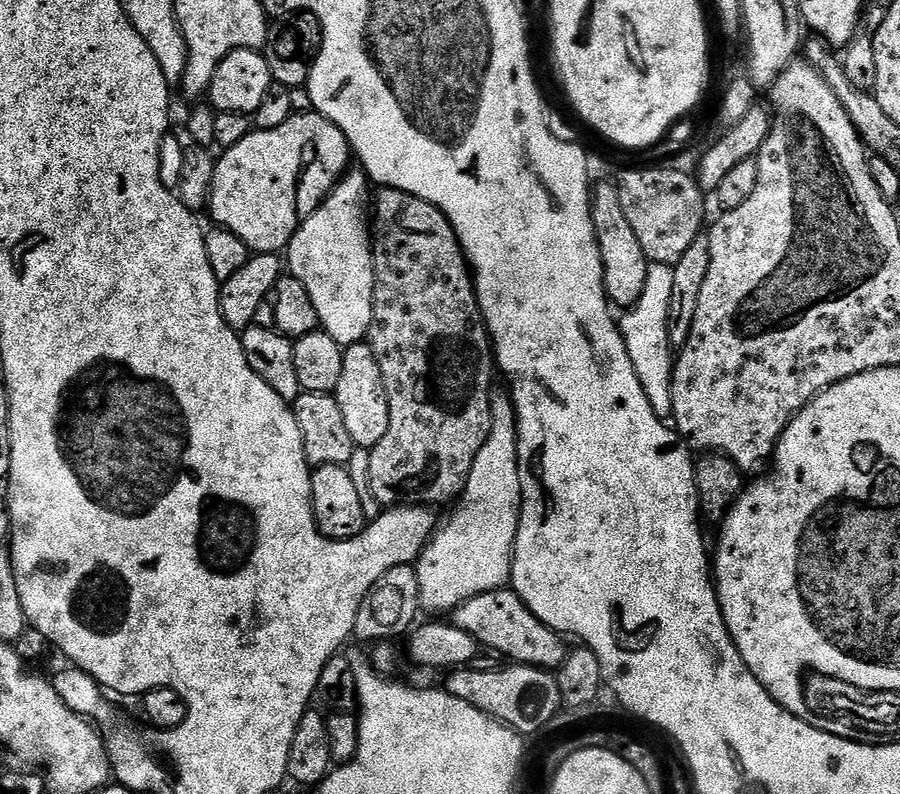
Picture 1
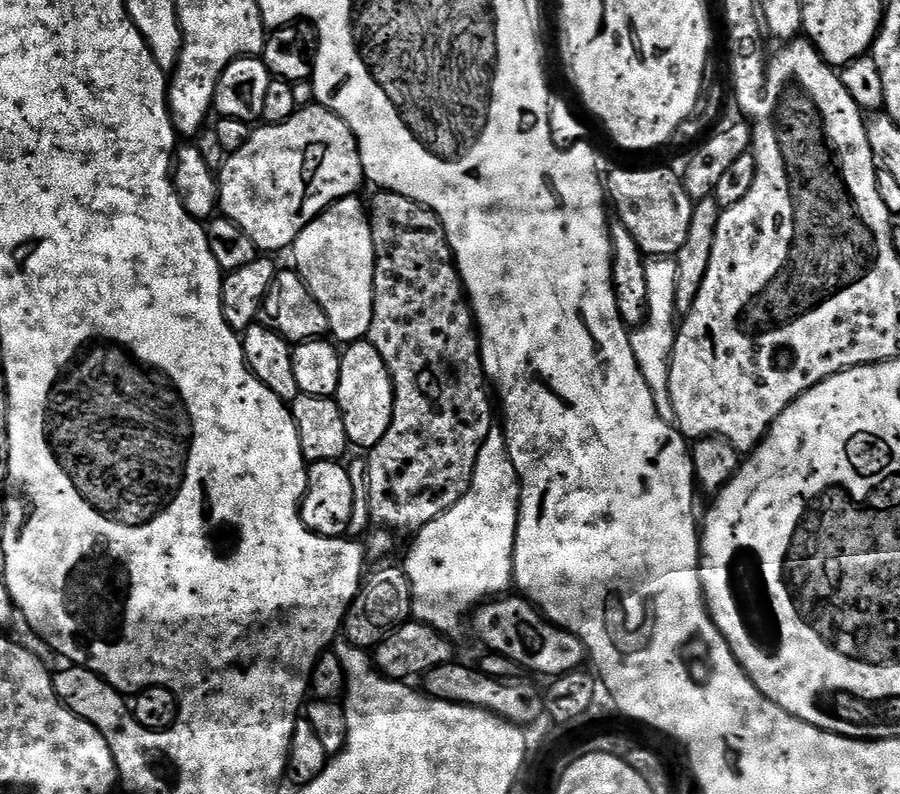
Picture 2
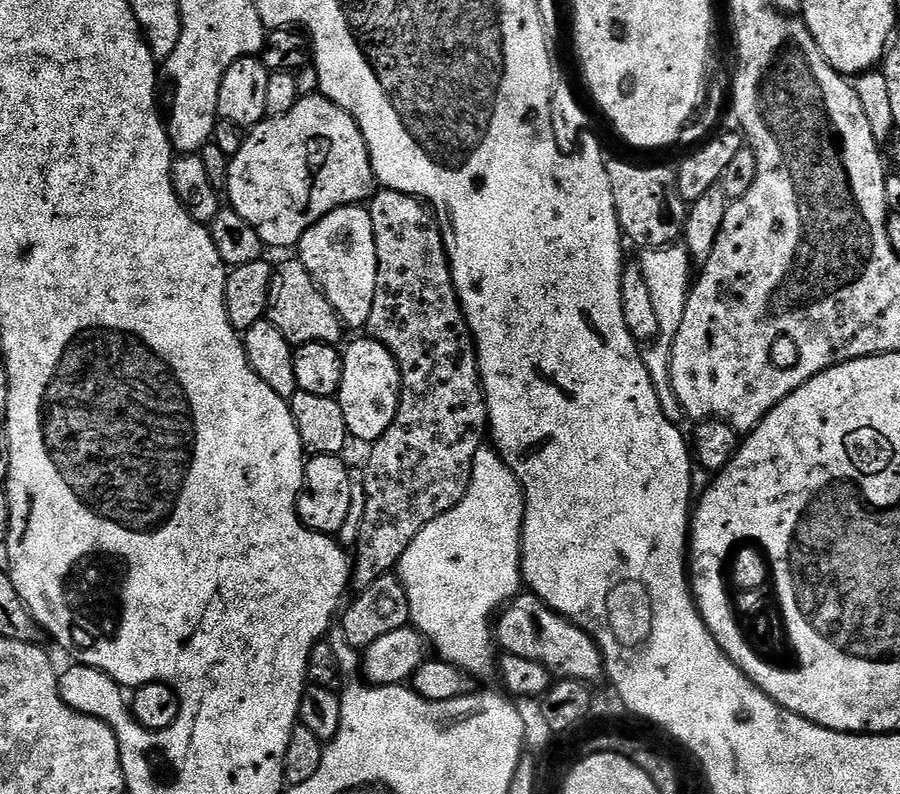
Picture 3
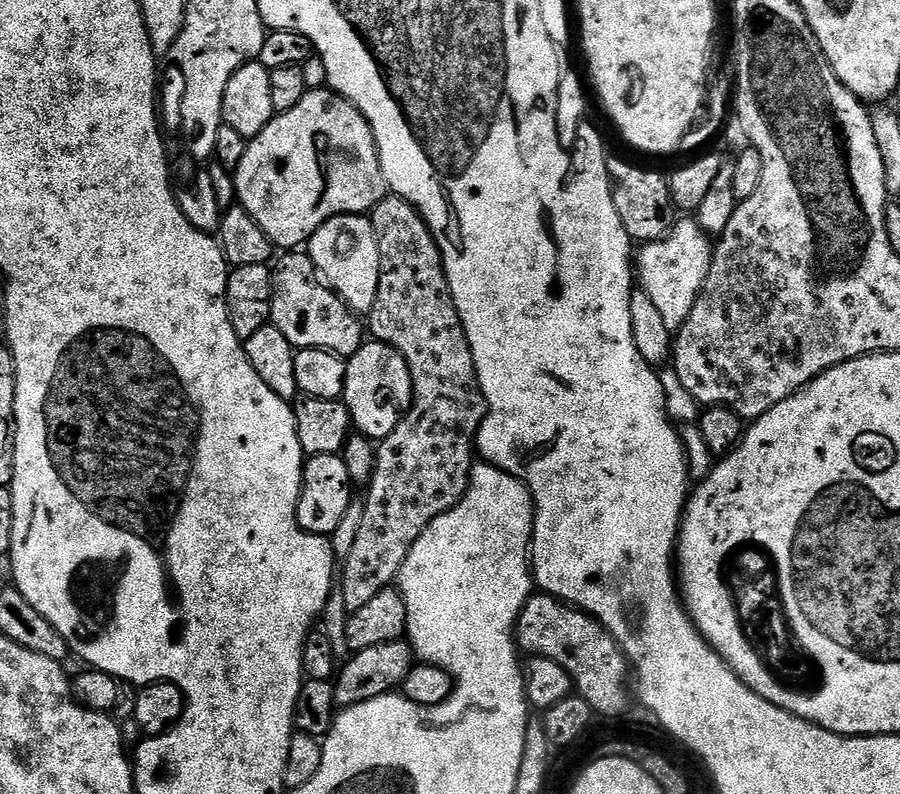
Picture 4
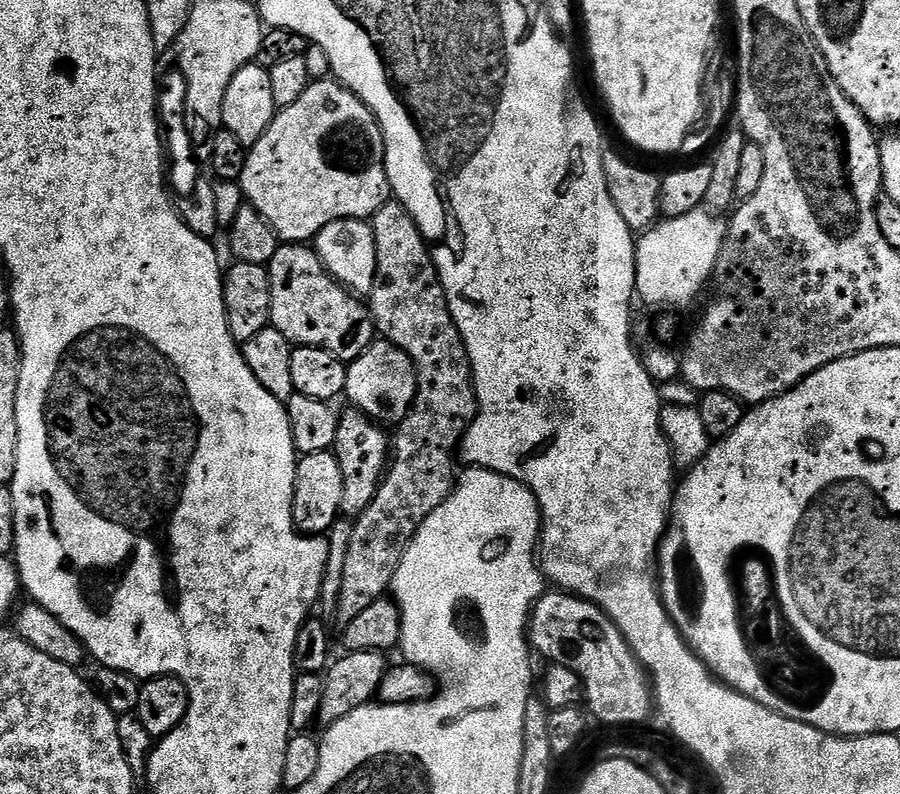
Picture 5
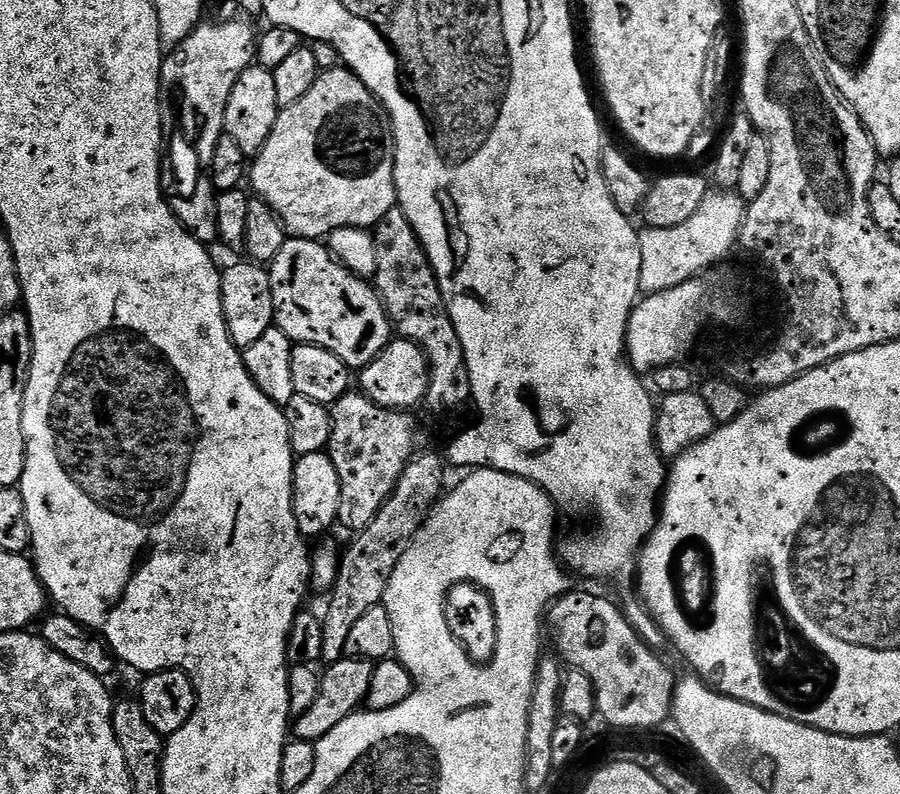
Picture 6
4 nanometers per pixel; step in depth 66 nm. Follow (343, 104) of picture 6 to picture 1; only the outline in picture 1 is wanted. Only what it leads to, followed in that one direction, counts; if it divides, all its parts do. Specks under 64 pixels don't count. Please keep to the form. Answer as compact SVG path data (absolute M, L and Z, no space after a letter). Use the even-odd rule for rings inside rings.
M313 110L310 112L301 112L289 116L286 122L282 122L276 128L261 128L248 133L246 138L242 138L242 142L238 142L234 147L227 149L223 153L224 157L215 161L216 173L214 174L214 182L212 183L212 195L210 197L210 213L212 212L213 225L230 230L234 234L238 234L238 238L242 238L242 242L246 242L246 246L256 254L276 254L281 250L287 249L292 236L298 231L305 218L321 204L325 196L336 187L338 181L345 175L346 169L349 167L348 156L350 160L350 149L348 140L342 134L342 130L338 130L338 126L334 126L334 122L330 122L325 116L321 116L319 112Z

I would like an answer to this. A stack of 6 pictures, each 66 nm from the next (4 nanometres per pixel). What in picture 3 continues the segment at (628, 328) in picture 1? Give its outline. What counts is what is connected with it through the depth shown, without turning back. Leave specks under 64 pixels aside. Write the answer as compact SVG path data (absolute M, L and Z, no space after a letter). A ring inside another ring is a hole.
M669 246L667 248L649 248L639 257L638 263L642 274L646 278L646 286L650 286L650 295L654 301L654 311L658 314L659 339L651 345L649 352L643 353L644 365L654 382L654 390L658 394L658 402L662 402L662 414L670 423L680 426L686 417L682 410L682 402L678 402L678 394L674 394L672 381L672 340L678 334L678 326L682 326L682 314L686 314L686 302L690 285L694 280L692 267L694 261L683 246Z

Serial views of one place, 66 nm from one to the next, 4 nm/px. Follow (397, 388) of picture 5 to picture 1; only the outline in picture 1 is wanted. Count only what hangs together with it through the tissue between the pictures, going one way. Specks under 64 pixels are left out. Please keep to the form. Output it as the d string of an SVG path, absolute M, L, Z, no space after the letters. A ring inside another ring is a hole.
M367 342L349 344L344 348L342 375L338 378L338 386L334 395L338 407L342 410L342 419L346 422L346 430L350 430L350 438L357 449L371 450L378 442L382 442L382 438L386 438L386 430L390 426L390 406L382 382L382 370L378 370L378 358L374 358L374 350Z

